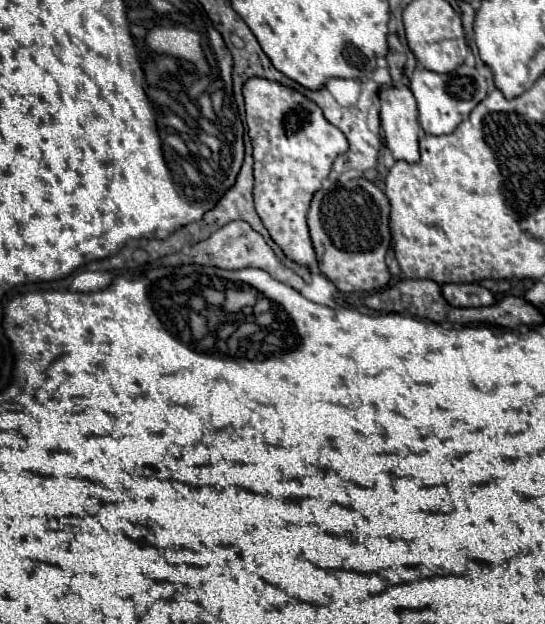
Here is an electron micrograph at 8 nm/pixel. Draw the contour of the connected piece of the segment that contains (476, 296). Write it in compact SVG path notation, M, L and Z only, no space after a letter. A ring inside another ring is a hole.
M443 284L441 292L443 292L443 298L457 308L491 306L495 302L493 294L479 284Z

